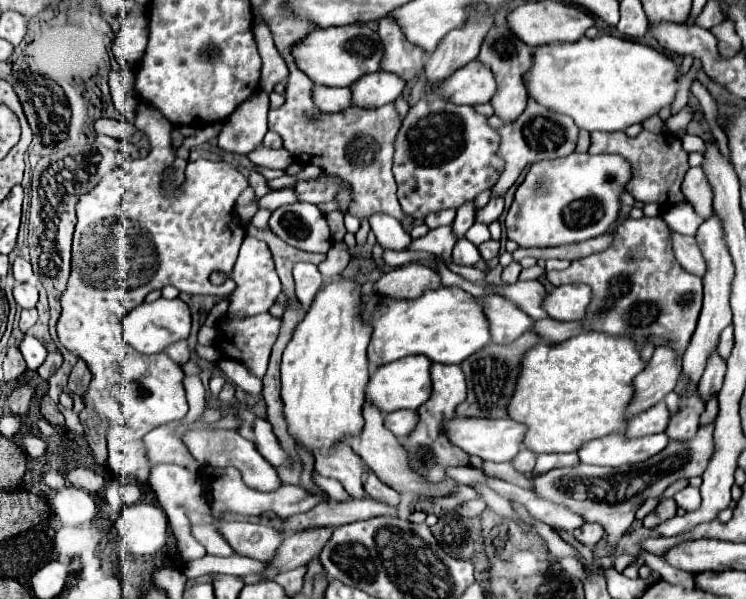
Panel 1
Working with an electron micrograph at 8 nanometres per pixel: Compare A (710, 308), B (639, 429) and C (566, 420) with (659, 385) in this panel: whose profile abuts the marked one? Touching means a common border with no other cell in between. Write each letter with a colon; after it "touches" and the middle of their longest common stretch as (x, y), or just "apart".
A: touches (680, 372)
B: touches (647, 409)
C: touches (634, 391)

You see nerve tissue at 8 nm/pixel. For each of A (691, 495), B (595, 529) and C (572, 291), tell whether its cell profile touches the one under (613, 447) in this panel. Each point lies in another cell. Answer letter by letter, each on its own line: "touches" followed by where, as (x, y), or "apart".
A: apart
B: apart
C: apart

